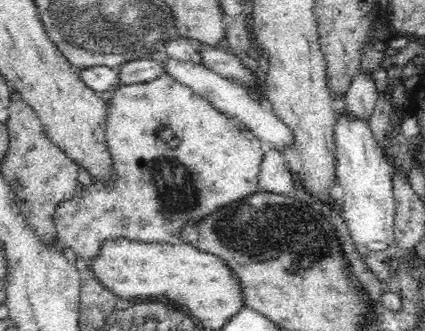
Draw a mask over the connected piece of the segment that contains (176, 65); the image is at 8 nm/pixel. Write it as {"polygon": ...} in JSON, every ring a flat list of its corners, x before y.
{"polygon":[[169,57,165,60,164,67,166,73,177,79,177,82,184,83,193,92,200,94,201,98,217,107,217,110,223,111,225,115,241,121,243,126,255,133,255,136,263,142,266,149,276,149,278,152,292,149,293,137,291,130,288,129,288,126,284,122,278,119,272,107,254,98,247,88,232,83,229,79,217,74,214,70,193,63,193,61,182,61]]}

